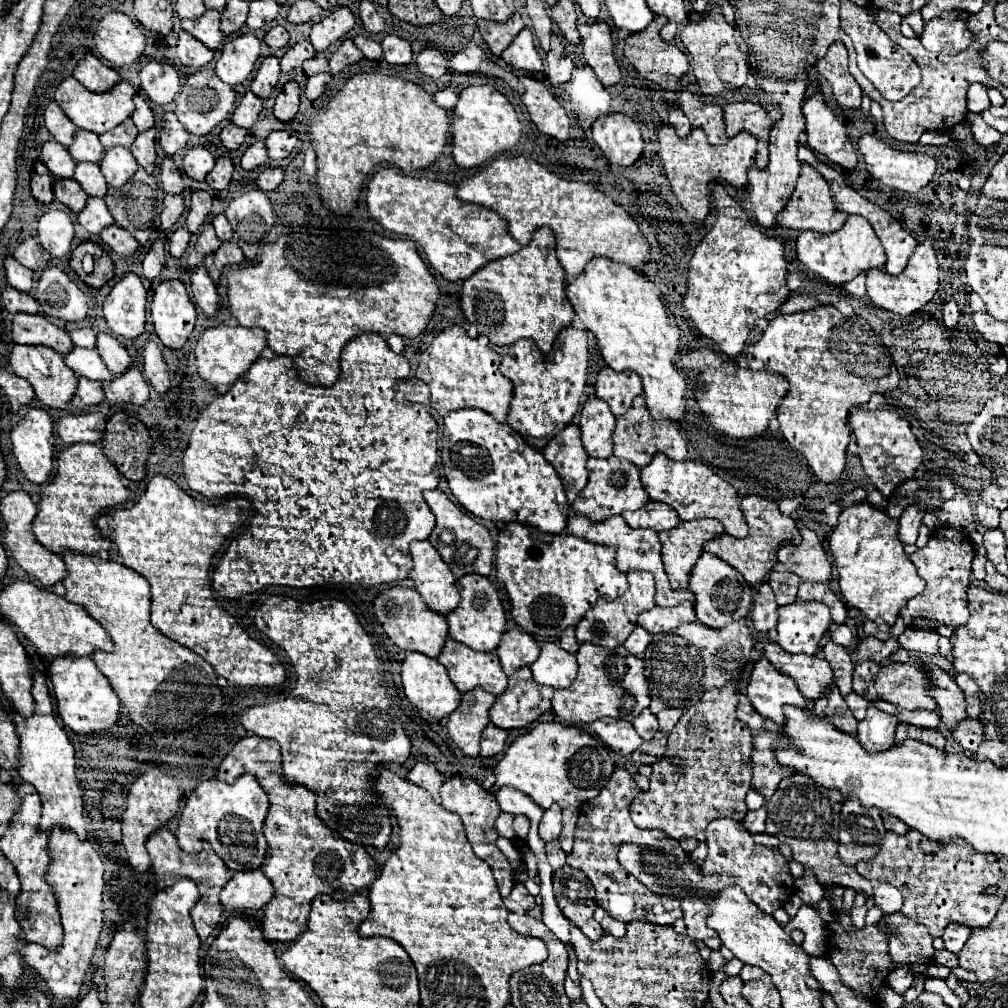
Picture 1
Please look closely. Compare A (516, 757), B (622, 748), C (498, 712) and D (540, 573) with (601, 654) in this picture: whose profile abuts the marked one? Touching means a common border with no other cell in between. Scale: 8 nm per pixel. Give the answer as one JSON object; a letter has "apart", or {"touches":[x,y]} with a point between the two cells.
{"A":{"touches":[570,724]},"B":{"touches":[610,716]},"C":{"touches":[551,700]},"D":"apart"}

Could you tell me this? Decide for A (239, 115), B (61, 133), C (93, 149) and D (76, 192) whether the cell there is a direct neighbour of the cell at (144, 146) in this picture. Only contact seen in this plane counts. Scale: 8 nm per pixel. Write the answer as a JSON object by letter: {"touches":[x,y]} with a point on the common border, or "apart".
{"A":"apart","B":"apart","C":"apart","D":"apart"}

